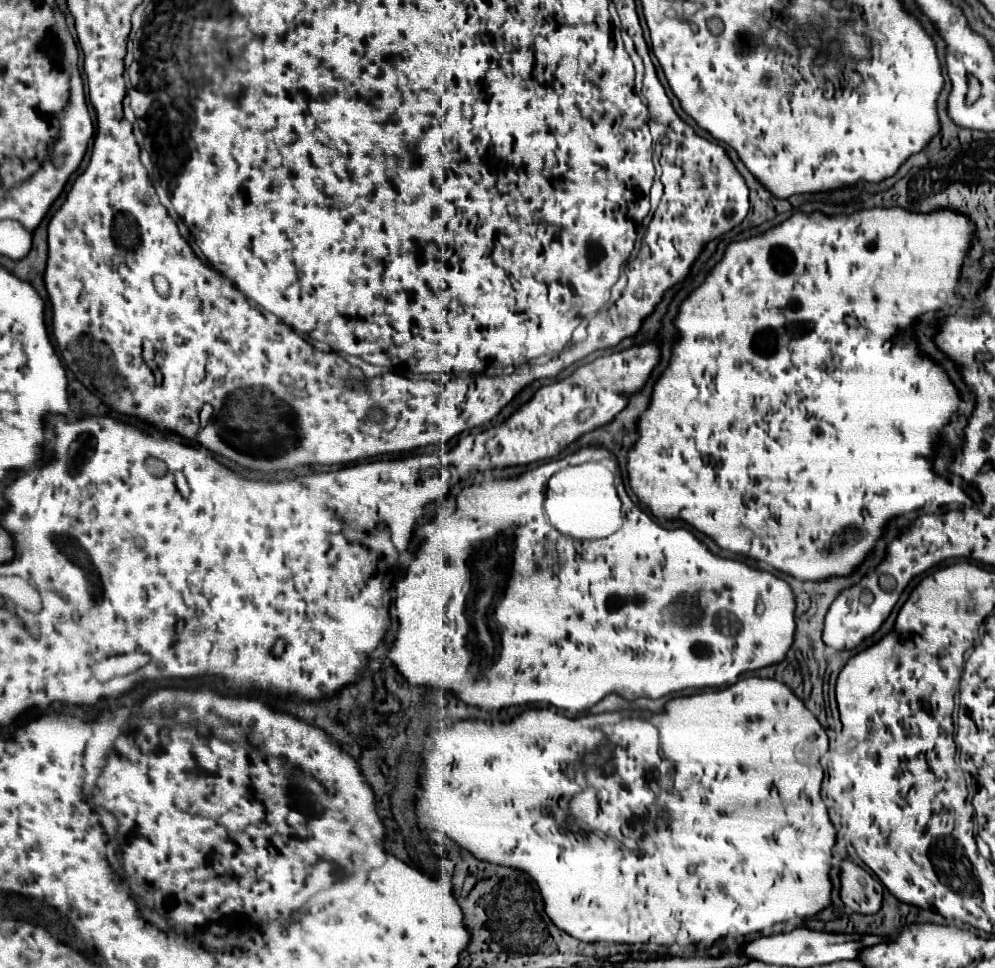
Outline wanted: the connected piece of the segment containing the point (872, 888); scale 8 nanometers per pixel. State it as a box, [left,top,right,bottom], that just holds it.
[840,861,882,915]

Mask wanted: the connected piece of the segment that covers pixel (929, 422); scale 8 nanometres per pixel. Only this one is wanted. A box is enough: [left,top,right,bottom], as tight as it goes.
[628,209,974,581]

